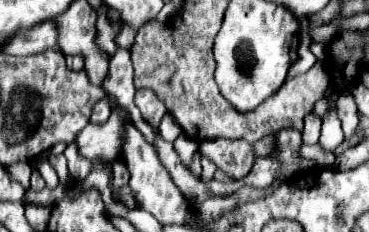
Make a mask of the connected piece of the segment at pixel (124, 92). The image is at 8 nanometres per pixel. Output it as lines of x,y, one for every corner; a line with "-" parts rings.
119,48
113,54
113,58
109,60
109,72
107,72
101,88
105,90
107,96
111,96
115,100
117,106
123,106
129,110
133,124
143,134
147,142
153,145
155,139
153,128
147,122
143,122
139,108
133,104
135,86
133,86
133,66
131,66
129,50

